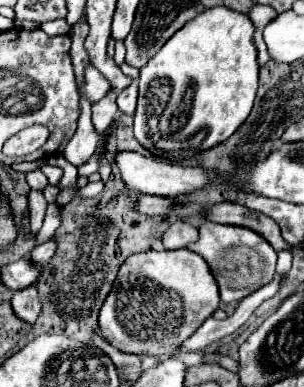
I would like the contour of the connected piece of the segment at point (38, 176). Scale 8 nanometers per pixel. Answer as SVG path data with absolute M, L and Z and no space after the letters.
M40 169L28 172L26 174L26 181L31 189L42 191L49 183L46 176Z

